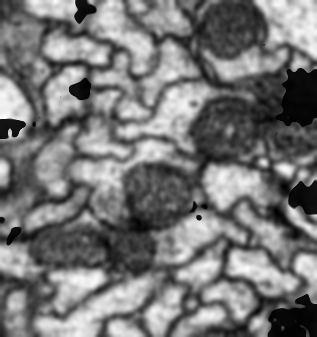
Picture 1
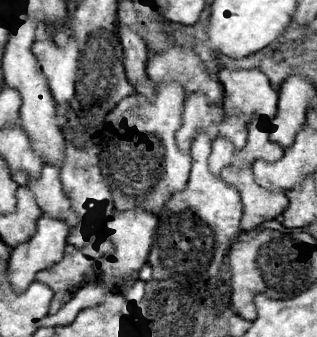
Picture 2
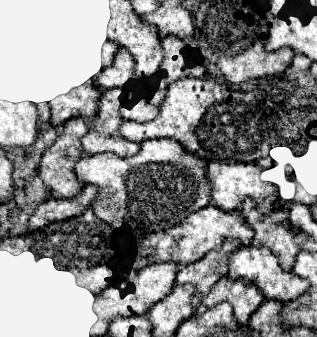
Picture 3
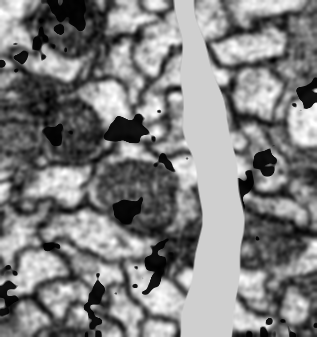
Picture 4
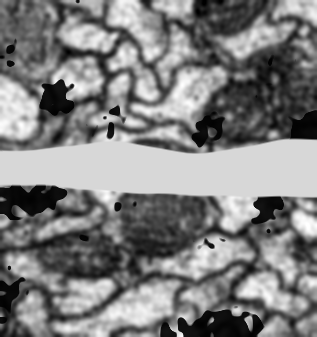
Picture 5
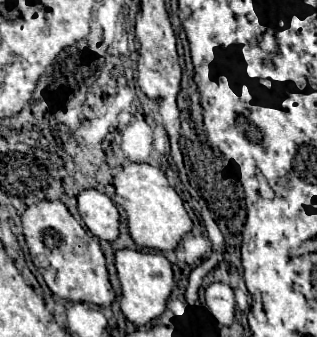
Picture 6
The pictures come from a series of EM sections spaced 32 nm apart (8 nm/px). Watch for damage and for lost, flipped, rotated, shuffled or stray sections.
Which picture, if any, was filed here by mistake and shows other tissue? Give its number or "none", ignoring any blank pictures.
6

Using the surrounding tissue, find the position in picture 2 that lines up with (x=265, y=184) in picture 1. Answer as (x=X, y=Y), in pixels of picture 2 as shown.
(x=124, y=271)

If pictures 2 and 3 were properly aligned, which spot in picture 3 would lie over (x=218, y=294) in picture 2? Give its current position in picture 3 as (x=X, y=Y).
(x=271, y=88)

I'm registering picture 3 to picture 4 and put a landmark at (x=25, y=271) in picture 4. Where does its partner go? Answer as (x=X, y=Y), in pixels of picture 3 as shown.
(x=273, y=270)

